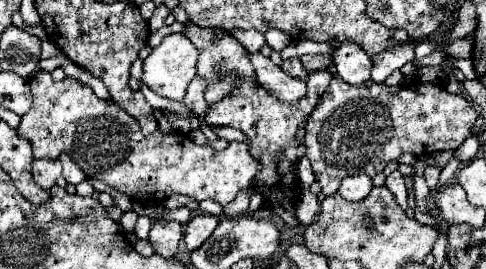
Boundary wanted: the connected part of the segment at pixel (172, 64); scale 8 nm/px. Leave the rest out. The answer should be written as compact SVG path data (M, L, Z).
M169 34L153 52L145 58L143 64L143 76L141 80L159 96L171 98L171 100L183 100L185 90L189 82L197 74L197 58L199 50L193 46L193 42L185 34Z

